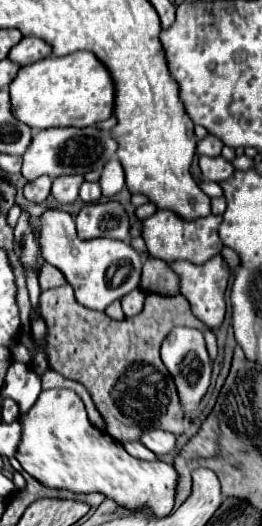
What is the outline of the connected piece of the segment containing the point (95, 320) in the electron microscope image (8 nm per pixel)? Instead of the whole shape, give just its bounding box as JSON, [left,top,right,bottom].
[39,284,205,444]

